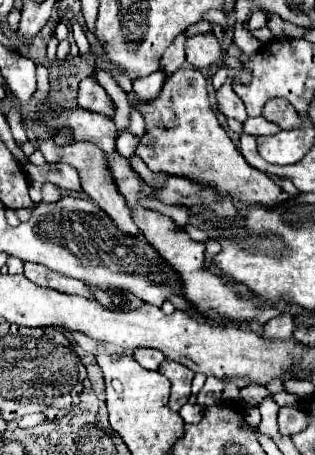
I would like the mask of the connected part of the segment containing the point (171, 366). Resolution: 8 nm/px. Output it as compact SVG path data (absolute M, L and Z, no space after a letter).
M165 360L165 362L159 366L159 372L161 372L163 376L167 376L169 382L171 382L169 408L171 408L171 412L179 412L179 408L189 402L193 372L191 372L187 366L183 366L183 364L179 364L179 362L173 362L173 360Z

